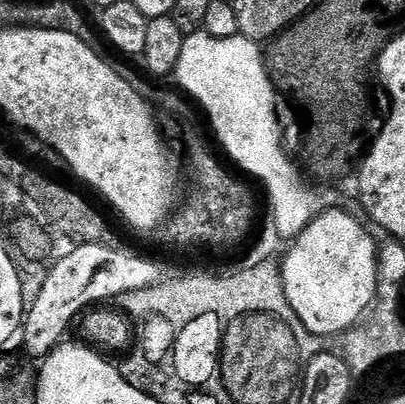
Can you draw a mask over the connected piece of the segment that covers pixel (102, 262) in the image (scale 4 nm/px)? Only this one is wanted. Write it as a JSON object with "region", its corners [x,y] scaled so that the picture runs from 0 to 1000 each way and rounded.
{"region":[[[200,604],[178,611],[178,621],[160,631],[126,668],[114,676],[104,713],[86,750],[79,775],[59,785],[57,809],[52,814],[52,844],[64,871],[91,891],[114,889],[119,874],[136,859],[143,859],[158,839],[158,822],[188,787],[207,775],[220,760],[249,752],[272,743],[269,738],[294,738],[314,723],[338,715],[358,715],[373,705],[395,700],[402,678],[395,663],[378,649],[314,629],[304,619],[289,619],[291,611],[254,604]]]}

